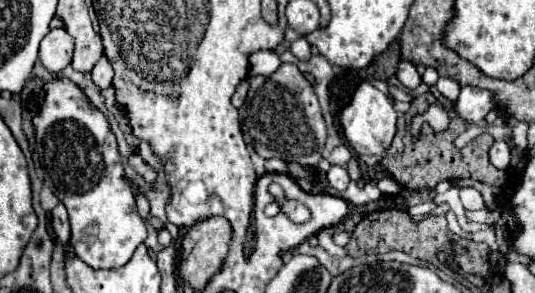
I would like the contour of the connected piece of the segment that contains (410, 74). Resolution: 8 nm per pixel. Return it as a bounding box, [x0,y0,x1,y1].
[396,60,422,88]

